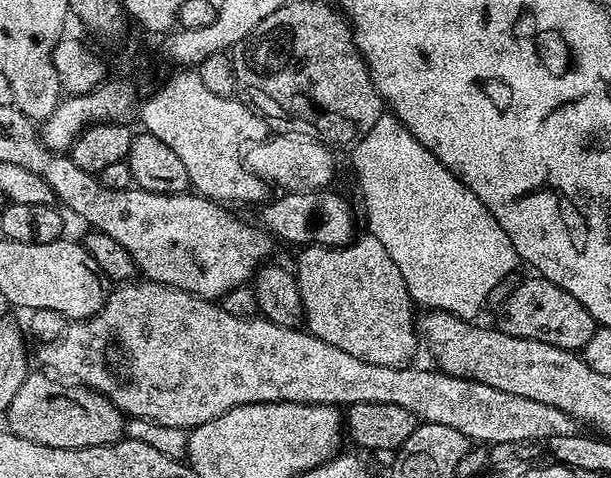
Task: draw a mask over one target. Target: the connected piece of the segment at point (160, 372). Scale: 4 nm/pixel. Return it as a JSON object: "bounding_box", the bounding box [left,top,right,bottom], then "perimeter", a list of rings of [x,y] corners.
{"bounding_box":[37,280,580,444],"perimeter":[[[131,280],[111,289],[101,312],[81,322],[70,322],[59,338],[41,343],[37,349],[39,360],[51,375],[100,392],[123,415],[168,424],[184,431],[208,424],[208,420],[216,420],[216,416],[224,416],[224,412],[237,406],[261,402],[307,402],[339,408],[349,408],[355,402],[396,404],[422,422],[448,424],[448,428],[464,432],[474,444],[542,444],[556,436],[572,436],[580,430],[580,423],[568,416],[568,412],[560,412],[560,408],[552,408],[550,404],[540,404],[540,400],[512,396],[512,392],[500,392],[500,388],[475,382],[473,378],[444,374],[437,368],[414,370],[368,364],[356,360],[356,356],[348,356],[348,352],[340,352],[340,348],[324,344],[324,340],[305,329],[281,327],[263,316],[228,316],[217,301],[149,280]]]}

